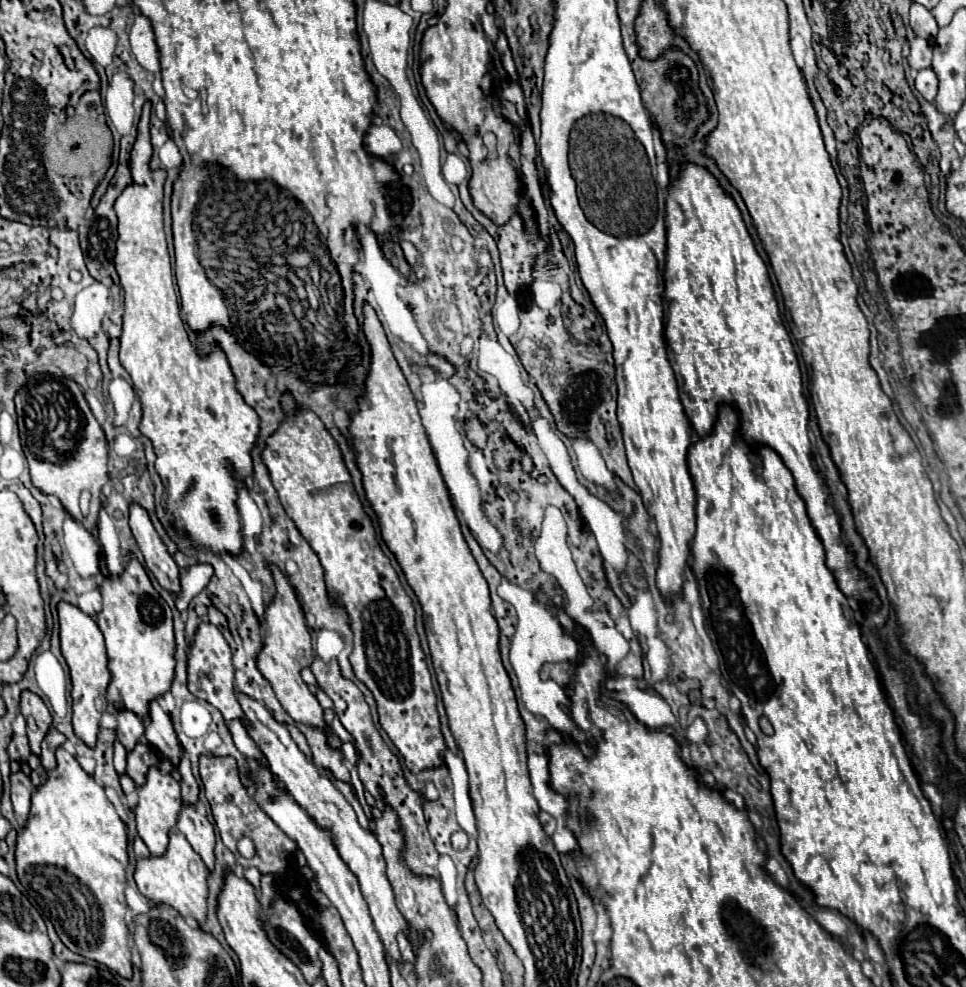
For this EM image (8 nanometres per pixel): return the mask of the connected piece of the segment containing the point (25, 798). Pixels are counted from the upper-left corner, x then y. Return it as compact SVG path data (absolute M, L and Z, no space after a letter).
M24 772L10 774L10 798L12 798L12 806L14 806L16 816L20 816L22 820L28 818L32 792L34 792L34 786L32 786L30 778Z

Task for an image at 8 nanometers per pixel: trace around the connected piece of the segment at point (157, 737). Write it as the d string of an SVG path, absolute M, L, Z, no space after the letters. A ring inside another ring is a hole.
M156 700L148 704L148 714L144 718L146 724L146 740L160 752L160 756L168 758L170 762L180 762L180 742L176 742L176 734L172 728L172 720L168 720L168 714L158 706Z

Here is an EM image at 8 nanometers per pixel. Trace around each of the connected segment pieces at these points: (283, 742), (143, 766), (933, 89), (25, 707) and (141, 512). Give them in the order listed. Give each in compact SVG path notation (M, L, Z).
M236 692L238 696L238 704L242 706L242 720L246 720L244 728L248 732L248 736L256 742L256 746L260 748L260 752L266 756L268 766L272 770L272 774L286 784L286 790L292 794L292 798L308 810L308 814L316 820L316 824L330 828L334 834L334 842L338 848L338 854L342 856L342 860L348 864L348 868L356 874L358 882L360 882L360 890L362 896L370 908L370 916L374 920L374 926L380 934L380 940L386 948L386 952L402 964L402 954L398 952L398 942L396 936L398 932L406 932L408 922L404 920L404 916L398 912L396 900L394 900L394 890L390 888L390 880L386 878L386 860L382 856L382 846L378 844L376 836L366 832L356 818L356 812L352 810L352 806L346 802L346 798L334 788L334 784L318 774L318 768L312 764L312 760L308 760L298 746L294 744L294 740L290 738L290 732L274 720L274 716L256 700L250 700L250 696L242 696L242 692Z
M138 742L134 750L128 752L128 764L126 764L126 774L136 782L136 786L144 784L144 776L146 770L152 766L160 764L160 756L158 752L154 752L150 748L150 744L146 742Z
M926 68L926 70L920 70L918 76L916 76L916 90L930 102L936 100L936 94L938 94L938 78L934 76L934 70L932 68Z
M24 690L20 694L20 712L24 714L24 718L32 718L34 724L36 724L32 730L28 730L28 740L30 740L32 752L36 756L40 756L40 742L46 736L46 732L50 728L50 722L52 722L50 710L38 694L34 694L30 690Z
M140 504L130 506L130 528L138 542L140 552L144 554L146 566L158 578L158 582L172 594L178 592L178 564L168 554L162 538L152 526L148 512Z

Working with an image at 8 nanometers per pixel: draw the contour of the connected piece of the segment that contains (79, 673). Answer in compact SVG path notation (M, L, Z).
M60 602L58 604L58 618L60 618L60 644L62 644L62 656L70 668L70 680L72 680L72 726L76 736L86 742L88 746L96 744L96 734L98 734L98 724L102 714L108 708L106 702L106 686L110 682L110 672L108 672L108 658L106 658L106 648L104 648L104 636L94 622L92 616L84 614L78 606Z

